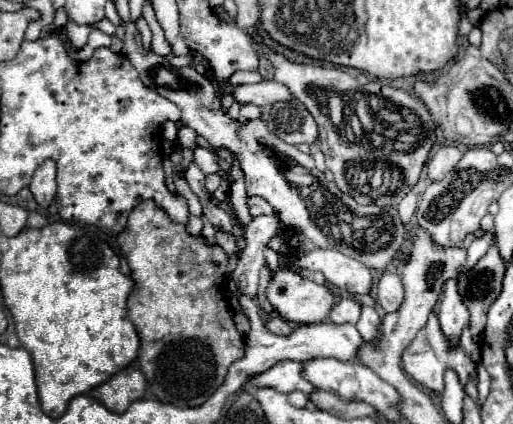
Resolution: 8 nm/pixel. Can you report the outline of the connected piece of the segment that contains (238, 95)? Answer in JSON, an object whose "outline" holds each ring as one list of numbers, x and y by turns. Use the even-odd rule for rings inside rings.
{"outline":[[263,80,261,84,233,86,233,88,229,88,229,92,233,94,233,98,239,104,265,106,265,104,275,104,275,102,283,102,283,100,293,100,291,92,275,80]]}

